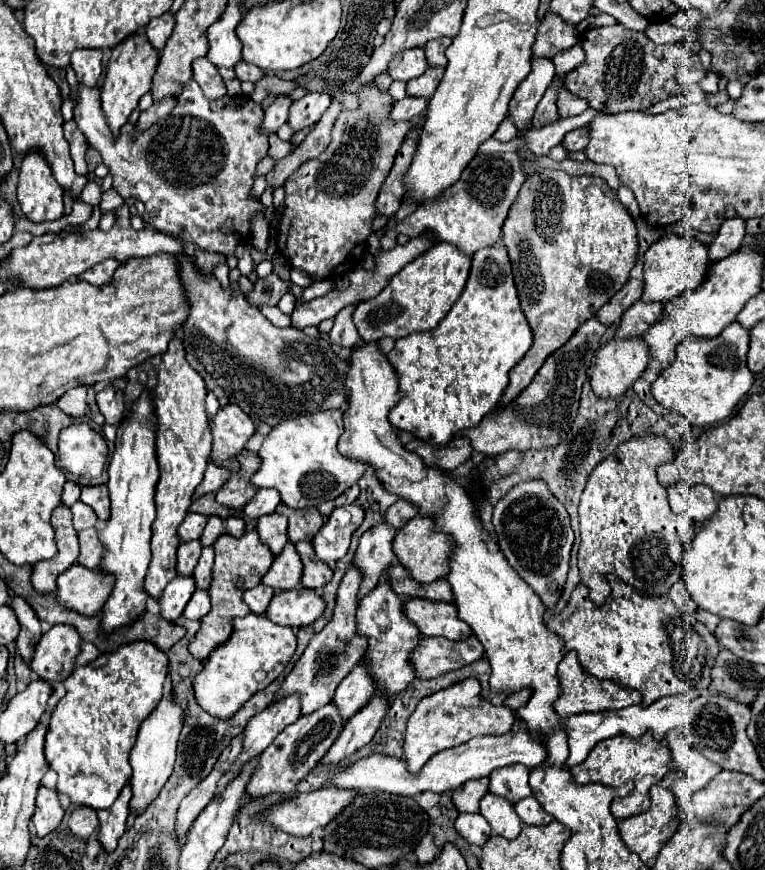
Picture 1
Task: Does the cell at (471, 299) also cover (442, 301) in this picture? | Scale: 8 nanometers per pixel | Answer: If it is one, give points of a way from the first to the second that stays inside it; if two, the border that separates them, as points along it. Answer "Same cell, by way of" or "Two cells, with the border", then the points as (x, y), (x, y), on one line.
Two cells, with the border (417, 332), (430, 331), (437, 328), (438, 324), (446, 317), (446, 314), (450, 313), (452, 306), (462, 295), (464, 288), (467, 287), (472, 260)

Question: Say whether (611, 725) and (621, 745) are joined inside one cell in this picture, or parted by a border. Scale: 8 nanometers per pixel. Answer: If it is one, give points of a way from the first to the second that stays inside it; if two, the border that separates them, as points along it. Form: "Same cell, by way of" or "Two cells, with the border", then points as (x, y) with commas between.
Two cells, with the border (569, 769), (584, 762), (598, 742), (613, 738), (614, 736), (626, 735), (637, 740), (647, 731), (650, 731), (652, 736), (660, 742)

